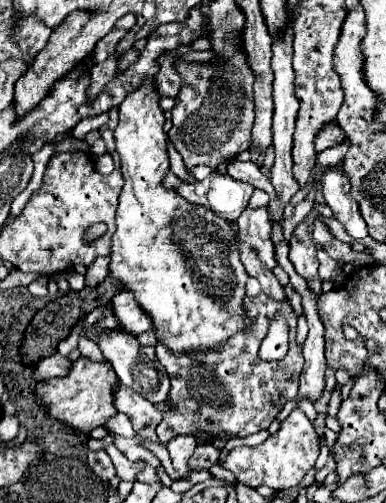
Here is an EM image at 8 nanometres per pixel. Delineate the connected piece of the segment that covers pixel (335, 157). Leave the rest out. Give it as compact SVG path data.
M346 139L341 145L326 149L317 154L316 163L322 167L328 167L340 163L350 147L350 141Z

